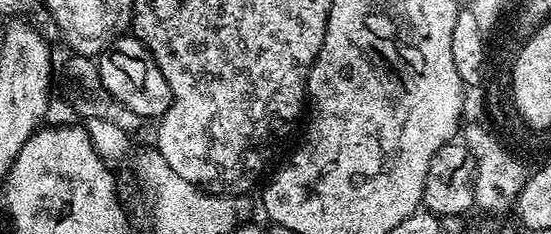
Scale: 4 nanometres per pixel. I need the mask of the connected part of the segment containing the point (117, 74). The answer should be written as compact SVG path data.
M118 34L109 41L108 46L96 57L98 77L103 92L112 96L116 103L144 118L159 118L169 109L173 101L171 86L163 78L163 70L147 50L147 46L132 34Z

